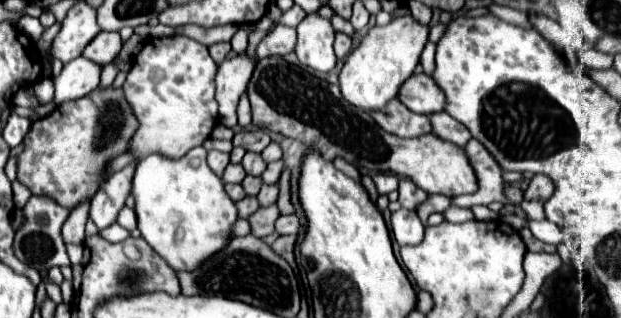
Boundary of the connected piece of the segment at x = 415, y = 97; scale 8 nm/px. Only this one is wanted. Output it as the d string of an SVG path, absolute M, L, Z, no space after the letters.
M413 74L405 86L401 86L399 98L417 114L437 114L447 106L443 90L427 74Z

